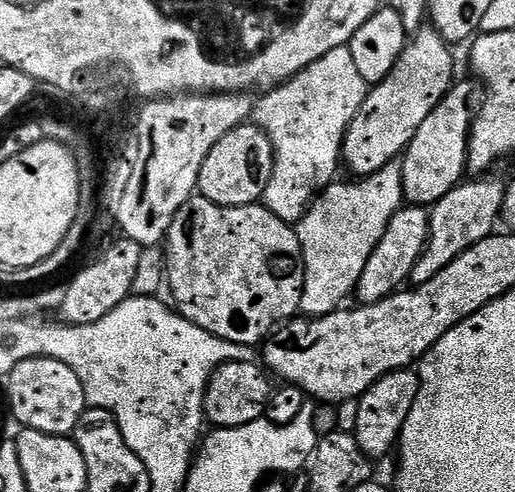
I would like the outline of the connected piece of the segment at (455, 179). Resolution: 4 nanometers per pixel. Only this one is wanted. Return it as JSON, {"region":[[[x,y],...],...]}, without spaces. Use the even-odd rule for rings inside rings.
{"region":[[[454,83],[449,93],[427,114],[423,126],[411,138],[403,153],[403,188],[405,199],[413,206],[432,206],[438,204],[451,190],[462,183],[467,176],[469,163],[469,133],[475,119],[477,92],[469,84]]]}

